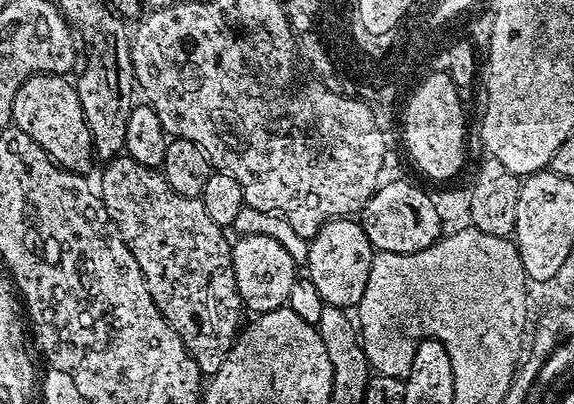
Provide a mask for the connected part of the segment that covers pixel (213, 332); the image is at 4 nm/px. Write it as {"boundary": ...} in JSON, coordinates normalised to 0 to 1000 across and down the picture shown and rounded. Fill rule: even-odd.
{"boundary":[[[225,389],[190,396],[179,413],[185,416],[178,423],[174,460],[178,502],[230,636],[237,636],[237,656],[244,656],[244,676],[251,676],[251,696],[258,705],[258,725],[265,725],[265,745],[272,745],[272,765],[279,765],[293,804],[300,804],[354,931],[371,933],[406,864],[425,782],[418,715],[411,715],[411,676],[404,666],[404,601],[399,589],[394,594],[395,574],[362,537],[350,490],[314,488],[314,478],[293,458],[287,433],[270,416],[244,408]]]}

